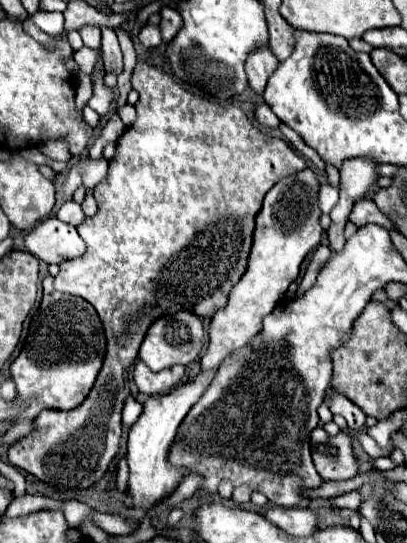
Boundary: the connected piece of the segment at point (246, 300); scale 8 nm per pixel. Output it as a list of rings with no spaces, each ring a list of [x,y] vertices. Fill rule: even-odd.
[[[304,169],[290,177],[284,177],[266,197],[260,213],[256,215],[254,243],[248,257],[248,269],[242,281],[232,287],[228,305],[218,309],[210,323],[210,345],[206,355],[200,359],[202,371],[216,369],[224,357],[234,349],[242,347],[262,329],[264,315],[272,313],[280,295],[286,295],[290,283],[296,281],[304,257],[320,243],[320,207],[318,207],[320,181],[312,169]]]

